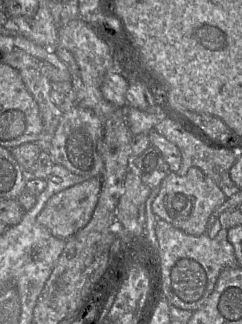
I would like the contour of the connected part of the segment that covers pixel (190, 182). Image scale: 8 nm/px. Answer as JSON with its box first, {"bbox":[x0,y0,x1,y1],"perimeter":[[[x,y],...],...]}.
{"bbox":[152,168,226,236],"perimeter":[[[190,168],[184,176],[170,171],[160,184],[159,193],[152,203],[152,211],[157,219],[164,220],[187,234],[200,236],[205,232],[211,214],[226,199],[222,190],[199,168]]]}

